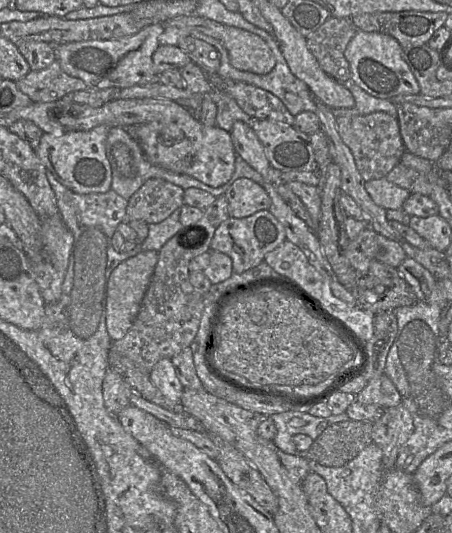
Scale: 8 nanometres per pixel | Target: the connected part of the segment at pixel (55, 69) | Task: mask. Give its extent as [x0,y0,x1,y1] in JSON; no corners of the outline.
[16,59,88,102]

